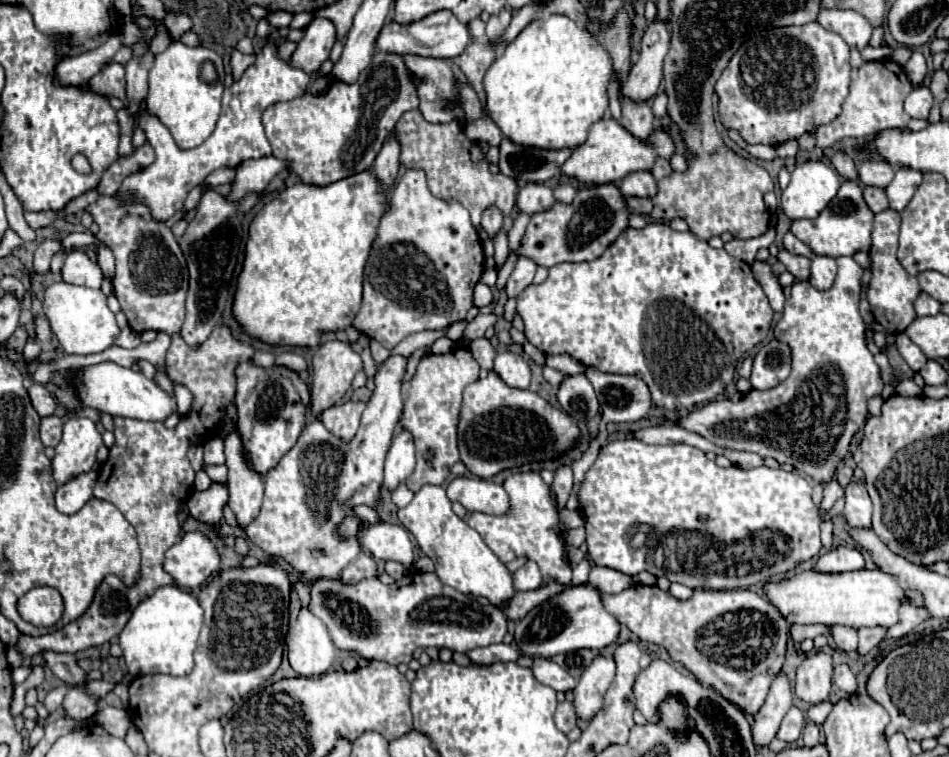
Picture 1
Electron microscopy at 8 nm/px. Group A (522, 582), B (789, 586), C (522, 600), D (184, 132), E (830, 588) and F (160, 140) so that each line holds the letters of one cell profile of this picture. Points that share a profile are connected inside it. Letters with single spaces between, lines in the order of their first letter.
A
B E
C
D
F

